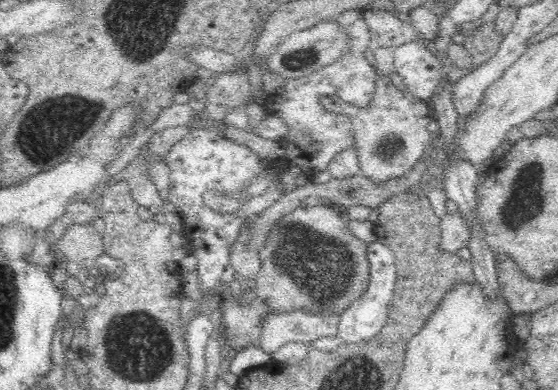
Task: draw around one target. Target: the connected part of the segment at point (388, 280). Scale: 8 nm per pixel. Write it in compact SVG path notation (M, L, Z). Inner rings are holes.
M378 241L371 242L367 247L367 258L370 260L370 281L364 294L342 312L338 337L346 344L355 344L376 336L386 325L388 307L392 303L395 281L397 278L396 258L389 247Z

